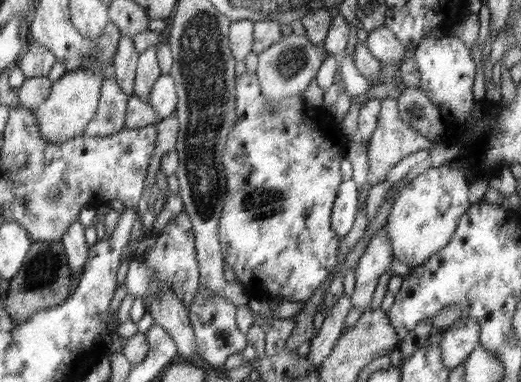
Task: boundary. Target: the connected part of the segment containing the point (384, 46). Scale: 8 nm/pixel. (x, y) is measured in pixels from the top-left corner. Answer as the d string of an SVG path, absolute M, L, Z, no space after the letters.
M386 24L369 33L366 38L366 44L370 53L374 55L381 63L390 63L390 61L402 62L406 54L404 45L396 39L392 30Z

